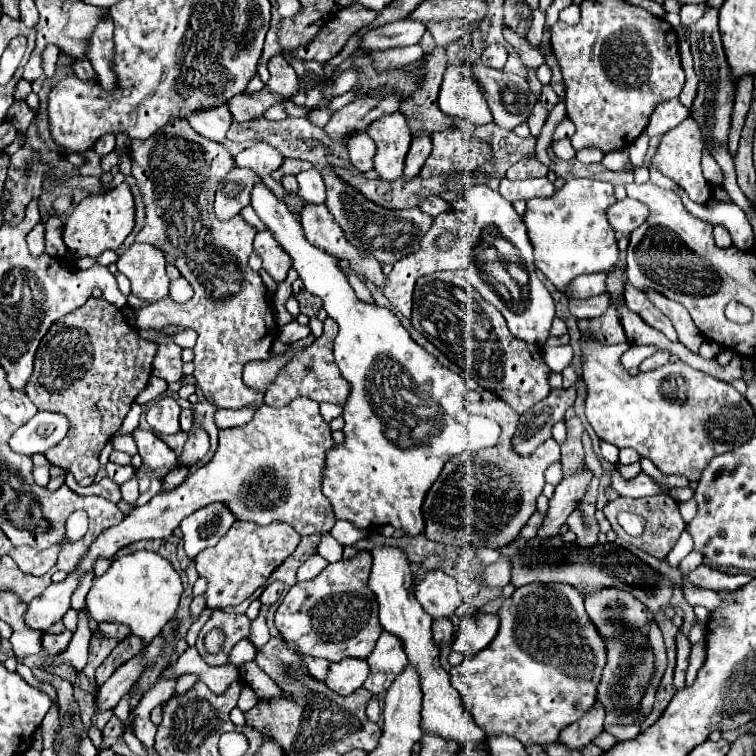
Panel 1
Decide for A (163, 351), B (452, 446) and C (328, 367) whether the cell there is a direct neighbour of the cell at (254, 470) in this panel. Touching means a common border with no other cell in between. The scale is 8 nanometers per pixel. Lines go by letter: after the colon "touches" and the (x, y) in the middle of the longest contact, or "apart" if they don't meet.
A: apart
B: touches (322, 483)
C: touches (292, 400)

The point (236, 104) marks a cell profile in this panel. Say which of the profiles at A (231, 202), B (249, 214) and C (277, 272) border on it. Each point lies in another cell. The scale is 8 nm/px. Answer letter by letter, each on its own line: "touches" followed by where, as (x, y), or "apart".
A: apart
B: apart
C: apart

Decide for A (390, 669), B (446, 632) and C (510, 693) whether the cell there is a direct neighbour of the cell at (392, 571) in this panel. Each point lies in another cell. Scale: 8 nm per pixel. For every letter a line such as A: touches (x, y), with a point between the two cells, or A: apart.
A: touches (399, 643)
B: touches (432, 635)
C: touches (463, 706)

